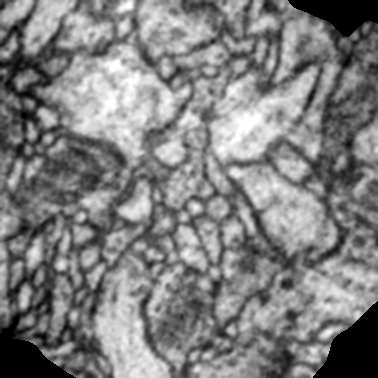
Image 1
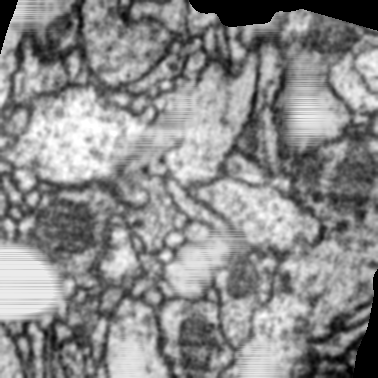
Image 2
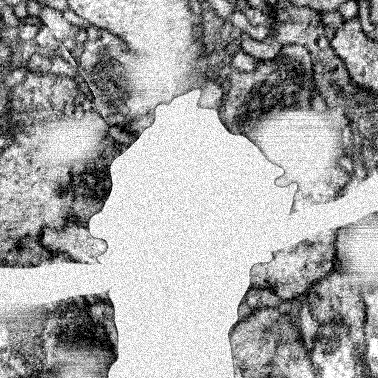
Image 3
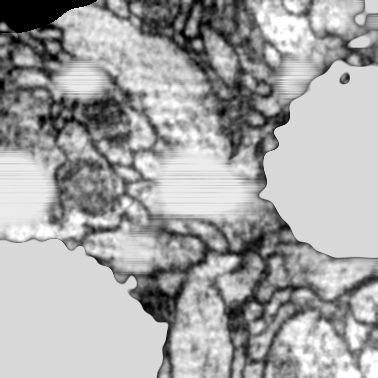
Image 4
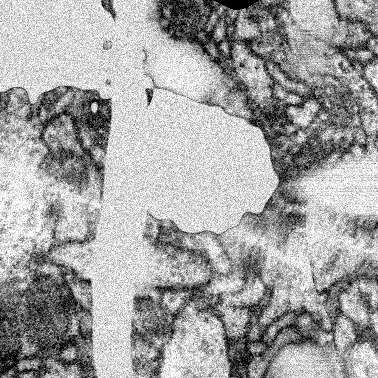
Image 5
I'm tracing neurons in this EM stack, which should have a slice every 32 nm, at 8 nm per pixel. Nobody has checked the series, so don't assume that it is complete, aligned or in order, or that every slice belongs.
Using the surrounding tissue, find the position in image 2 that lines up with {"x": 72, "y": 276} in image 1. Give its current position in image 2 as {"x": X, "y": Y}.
{"x": 79, "y": 344}

